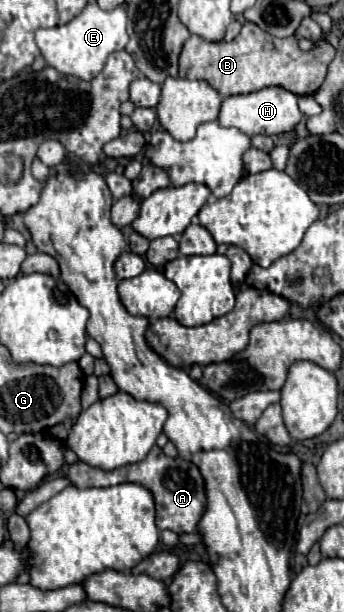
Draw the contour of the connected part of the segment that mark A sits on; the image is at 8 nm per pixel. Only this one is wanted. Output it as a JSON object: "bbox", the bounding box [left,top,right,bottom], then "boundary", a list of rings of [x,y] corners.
{"bbox":[64,445,206,535],"boundary":[[[158,445],[152,447],[152,451],[148,453],[148,457],[144,461],[132,463],[128,467],[120,467],[116,471],[102,471],[102,469],[86,465],[82,461],[76,461],[68,467],[64,477],[72,485],[76,483],[76,487],[80,487],[80,489],[90,487],[90,483],[92,483],[92,487],[106,487],[106,485],[118,485],[122,481],[138,483],[138,485],[146,487],[156,497],[156,525],[158,525],[158,529],[160,531],[170,529],[178,535],[198,531],[198,521],[204,515],[204,507],[206,507],[204,479],[202,479],[198,467],[190,461],[180,459],[180,457],[174,457],[174,459],[166,457]]]}

